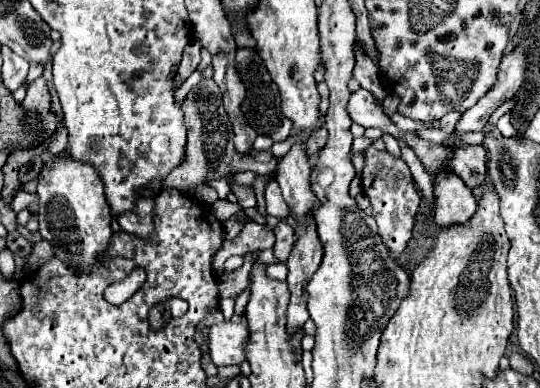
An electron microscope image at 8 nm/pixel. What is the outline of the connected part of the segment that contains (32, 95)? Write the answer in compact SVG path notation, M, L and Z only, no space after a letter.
M39 76L35 82L31 82L27 86L27 96L23 100L23 108L27 112L34 112L45 121L45 128L47 128L47 134L51 134L57 126L57 116L49 110L49 90L47 90L47 84L45 84L45 78Z

